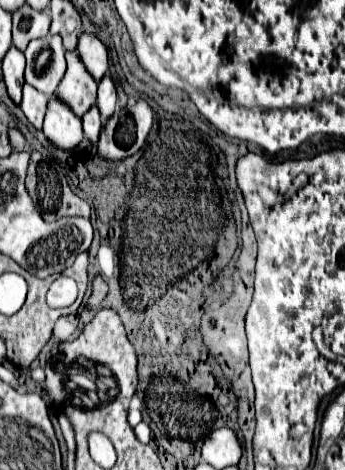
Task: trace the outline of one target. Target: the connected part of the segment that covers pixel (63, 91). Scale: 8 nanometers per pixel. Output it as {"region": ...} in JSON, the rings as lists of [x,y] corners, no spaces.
{"region":[[[75,51],[65,53],[65,59],[67,59],[67,71],[65,71],[65,77],[61,79],[55,95],[77,117],[83,117],[95,105],[97,83],[91,81],[91,75],[87,75],[87,69],[83,69],[79,55]]]}

